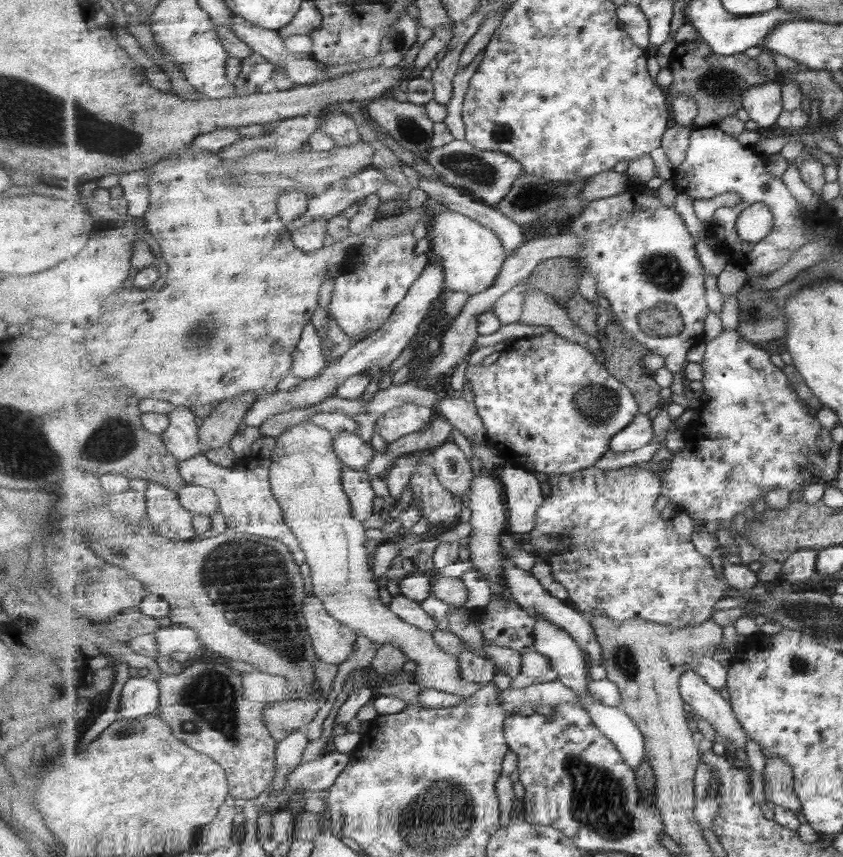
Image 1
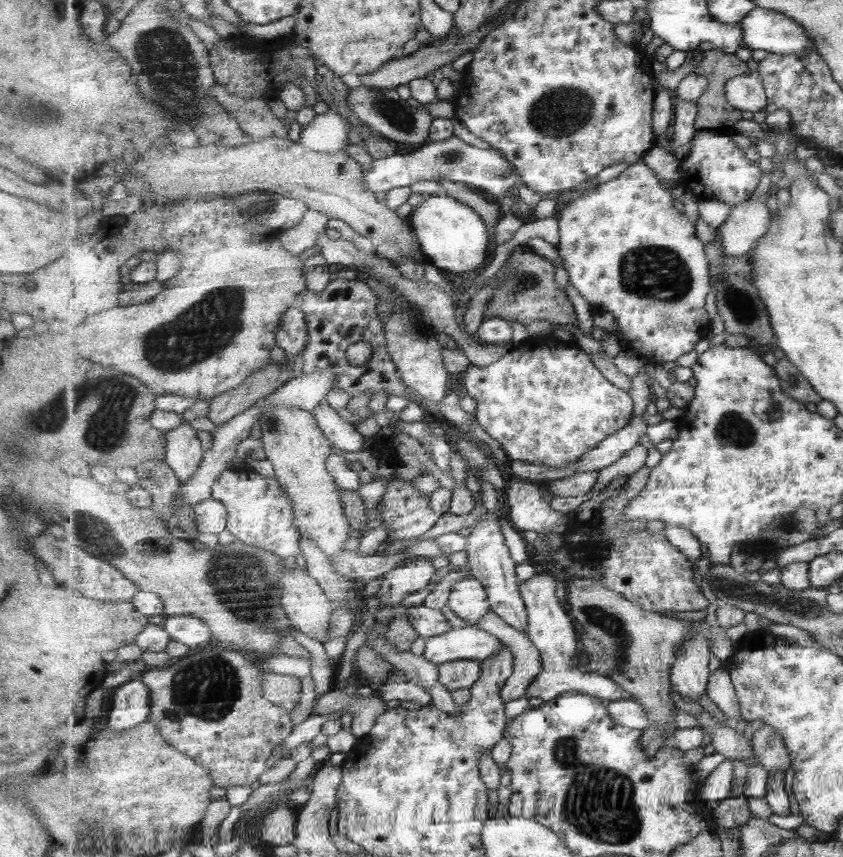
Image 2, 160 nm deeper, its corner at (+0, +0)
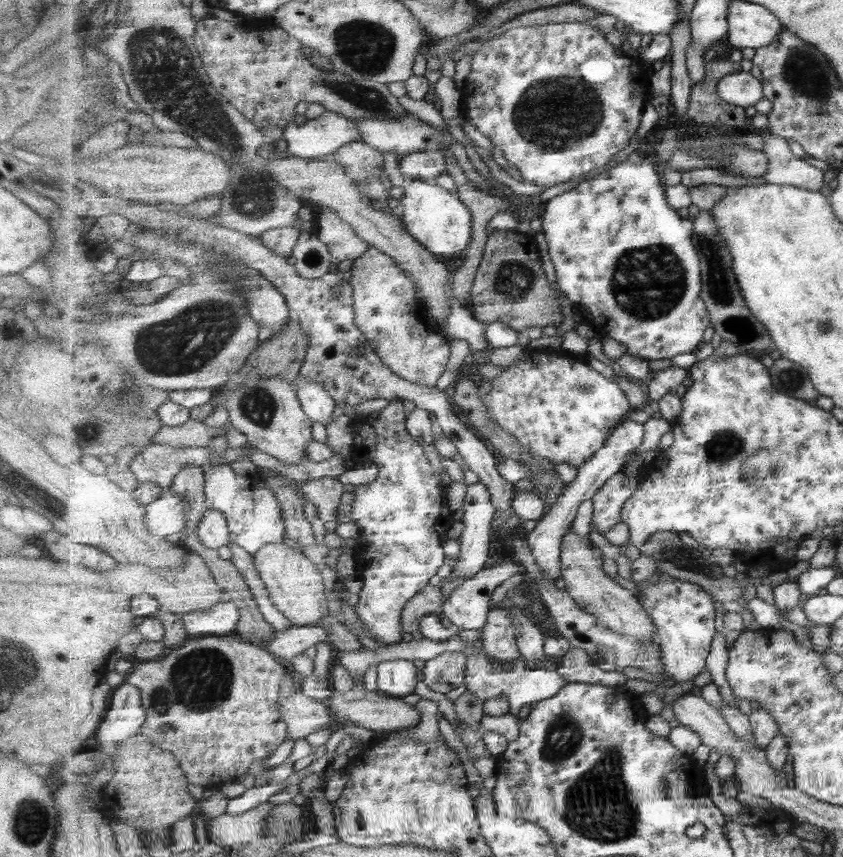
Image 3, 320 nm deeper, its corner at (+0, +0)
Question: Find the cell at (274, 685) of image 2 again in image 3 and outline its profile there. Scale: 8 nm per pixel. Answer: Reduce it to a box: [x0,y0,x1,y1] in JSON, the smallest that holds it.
[280,683,336,740]

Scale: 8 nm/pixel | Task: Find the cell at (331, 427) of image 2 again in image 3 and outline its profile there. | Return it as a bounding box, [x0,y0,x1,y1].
[294,376,336,427]

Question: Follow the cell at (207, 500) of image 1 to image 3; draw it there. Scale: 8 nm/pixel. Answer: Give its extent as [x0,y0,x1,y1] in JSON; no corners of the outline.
[196,509,230,550]

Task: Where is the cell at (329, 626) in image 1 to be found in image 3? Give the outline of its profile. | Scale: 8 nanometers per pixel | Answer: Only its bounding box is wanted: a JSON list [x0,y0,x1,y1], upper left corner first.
[253,543,329,627]

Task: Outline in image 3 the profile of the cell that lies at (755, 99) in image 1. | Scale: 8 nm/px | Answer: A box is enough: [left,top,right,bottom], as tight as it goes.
[718,72,764,106]

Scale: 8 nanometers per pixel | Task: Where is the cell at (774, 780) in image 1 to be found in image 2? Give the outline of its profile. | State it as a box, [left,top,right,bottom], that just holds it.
[750,724,792,772]

